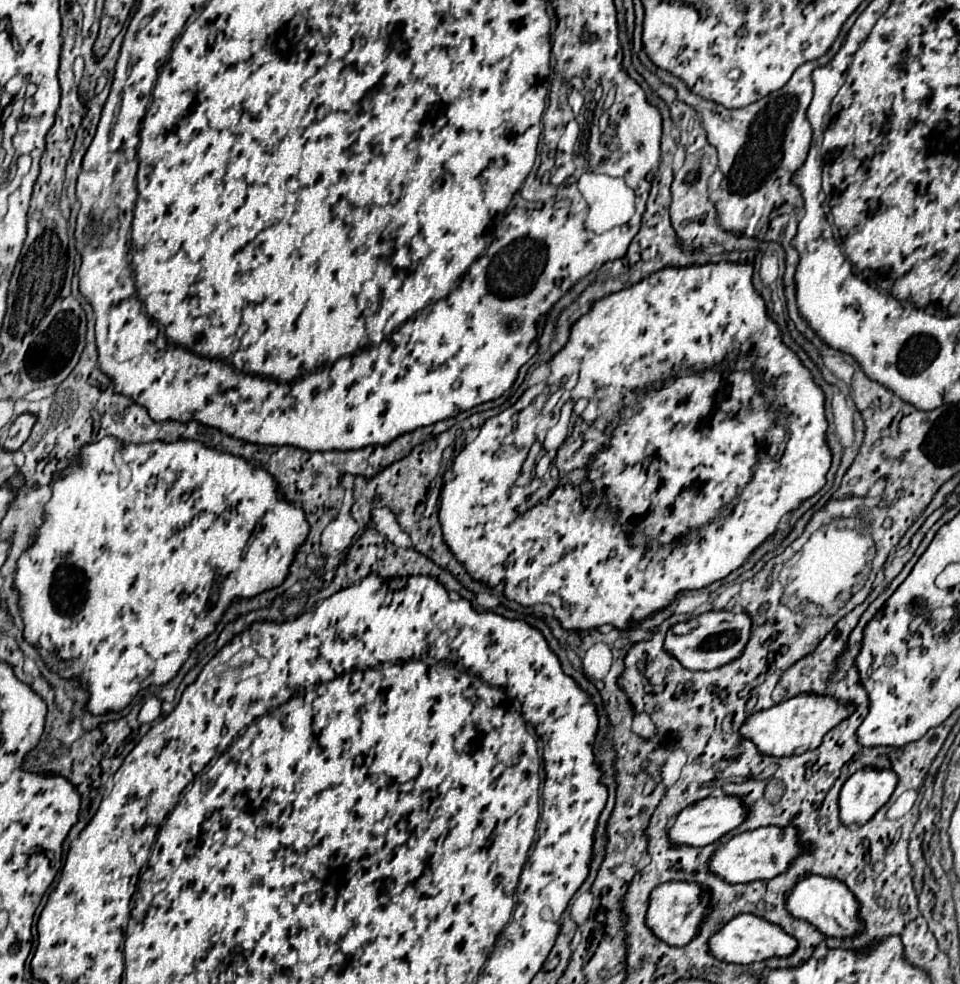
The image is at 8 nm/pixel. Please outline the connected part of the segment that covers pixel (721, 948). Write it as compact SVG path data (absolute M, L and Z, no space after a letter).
M738 914L732 920L728 920L718 932L714 932L708 940L708 950L714 954L714 958L722 962L732 962L732 964L752 964L760 962L772 956L786 956L794 952L794 938L790 934L782 934L778 926L770 926L764 918L758 918L754 914Z

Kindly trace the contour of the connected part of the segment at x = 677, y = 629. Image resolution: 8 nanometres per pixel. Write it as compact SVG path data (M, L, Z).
M710 610L686 622L674 624L664 638L664 648L688 670L714 670L742 654L750 638L750 630L752 622L748 614L730 610Z

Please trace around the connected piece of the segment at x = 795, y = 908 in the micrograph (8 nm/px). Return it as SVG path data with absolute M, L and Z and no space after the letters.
M806 874L798 878L798 882L794 884L794 888L786 898L786 910L792 916L818 926L818 930L822 930L822 934L826 936L846 938L862 930L862 922L858 916L858 902L854 894L848 890L848 886L844 882L838 882L836 878L824 878L818 874Z

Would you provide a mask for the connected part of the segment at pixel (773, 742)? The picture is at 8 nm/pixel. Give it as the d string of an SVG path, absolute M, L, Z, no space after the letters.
M798 696L784 700L780 704L774 704L768 710L760 710L746 718L746 722L740 728L740 742L750 740L754 742L756 750L764 756L794 756L794 754L804 754L812 748L818 748L826 730L838 726L842 718L848 718L854 712L852 706L840 704L838 700L830 696Z

